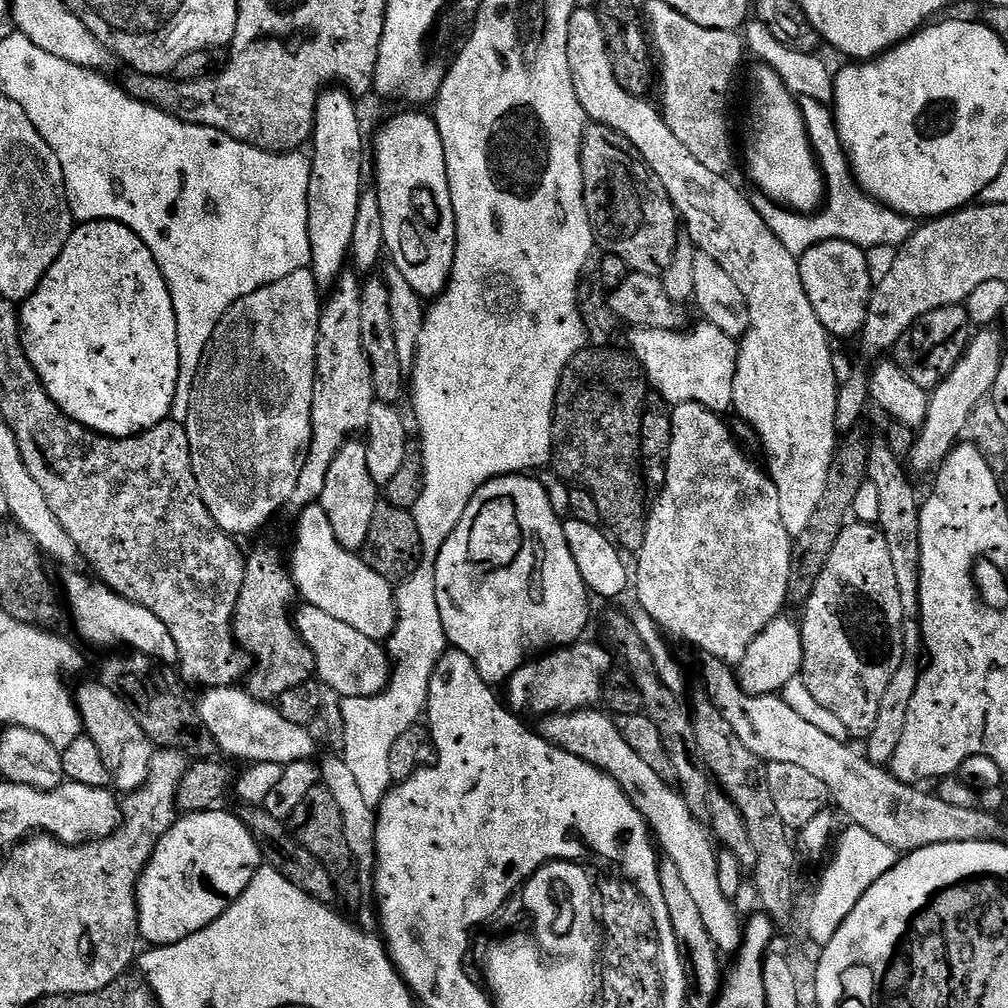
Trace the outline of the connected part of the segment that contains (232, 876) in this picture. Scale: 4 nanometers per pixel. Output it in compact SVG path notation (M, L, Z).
M221 810L189 812L181 815L172 829L158 842L150 862L140 875L136 887L136 905L141 937L149 945L177 944L190 934L198 934L214 922L250 886L254 874L262 867L262 857L248 827L239 815Z

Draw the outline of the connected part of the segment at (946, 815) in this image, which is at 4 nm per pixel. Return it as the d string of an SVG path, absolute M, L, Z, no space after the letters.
M711 658L705 659L704 680L708 683L707 695L714 701L716 709L730 722L730 730L742 738L742 743L746 745L754 755L768 764L787 762L789 766L799 766L809 774L814 774L826 785L826 790L831 803L841 813L845 812L849 816L851 823L857 828L866 830L866 834L874 834L874 838L879 838L886 842L897 854L907 854L917 852L926 846L938 846L946 842L978 842L979 840L994 840L1001 834L1000 816L994 812L983 812L982 810L965 810L959 806L949 806L947 802L942 802L942 798L935 794L923 792L923 787L904 784L892 775L887 767L877 766L868 761L859 747L851 748L851 743L830 738L830 734L818 730L818 726L813 726L811 722L806 722L802 714L790 710L786 702L779 695L774 696L751 696L740 688L737 673L727 664L720 660Z

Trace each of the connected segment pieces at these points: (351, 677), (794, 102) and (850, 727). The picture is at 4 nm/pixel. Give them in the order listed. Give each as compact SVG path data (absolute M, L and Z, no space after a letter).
M305 603L295 609L294 623L300 640L314 656L315 675L325 689L332 691L333 688L340 698L376 696L386 691L390 679L390 661L381 641L366 638L366 634L346 626L346 622L338 622L338 618L330 618L330 614Z
M757 63L755 67L752 105L748 108L748 172L763 195L794 212L811 214L823 205L826 181L808 141L797 97L788 92L774 70L764 63Z
M849 522L844 525L842 534L838 534L838 542L834 542L834 550L830 550L830 558L810 594L810 598L802 605L804 620L800 624L800 637L804 647L804 667L802 669L802 679L804 685L814 694L814 699L821 706L826 706L830 714L835 714L846 726L849 737L867 738L870 730L874 730L874 722L878 722L878 706L882 703L882 698L886 695L886 686L890 686L890 678L894 678L898 666L902 666L904 657L904 621L906 619L902 610L902 594L898 594L898 581L894 578L894 565L890 563L890 550L886 550L886 538L880 533L876 524L861 524L859 522Z

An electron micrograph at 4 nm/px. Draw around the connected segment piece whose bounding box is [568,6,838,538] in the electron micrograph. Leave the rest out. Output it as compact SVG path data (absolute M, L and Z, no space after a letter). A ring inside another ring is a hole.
M577 7L576 13L570 18L568 57L570 58L570 74L574 82L574 94L578 94L578 102L582 102L582 110L588 115L589 121L593 124L601 124L618 134L622 134L622 138L626 138L626 142L630 142L632 151L647 164L648 169L662 182L662 186L666 190L668 197L672 199L672 204L675 206L683 227L686 229L686 234L691 238L693 244L696 245L697 249L703 255L714 258L718 262L718 266L722 266L722 270L726 270L726 274L730 274L730 278L734 278L734 283L738 285L738 290L742 290L742 294L746 294L746 306L750 306L750 328L738 340L732 408L734 412L737 412L756 431L756 436L760 439L760 444L764 447L765 454L768 455L766 471L772 477L774 486L778 490L778 507L782 509L782 526L786 526L786 530L795 538L798 534L802 534L802 530L806 530L806 525L809 524L814 510L818 510L818 502L822 502L822 493L826 491L826 478L830 474L830 466L832 465L832 455L838 447L838 431L835 424L838 378L836 382L836 364L832 361L831 343L833 341L830 339L829 332L823 328L822 322L819 321L814 307L810 304L810 298L806 298L806 290L802 286L799 259L794 254L790 254L790 250L786 250L786 246L782 246L782 242L778 242L778 238L774 238L770 226L766 226L766 222L762 222L758 210L754 210L751 199L747 195L744 197L731 184L731 179L727 175L719 176L718 174L714 174L713 171L706 170L706 167L702 166L694 158L694 155L690 154L689 150L686 150L685 146L682 146L678 138L674 136L673 131L670 130L670 126L664 121L664 115L661 109L656 104L655 106L652 105L650 102L651 99L632 96L626 90L622 90L622 86L618 86L618 78L614 78L614 66L610 66L610 54L608 53L606 34L602 30L602 22L598 22L595 11L591 7Z

